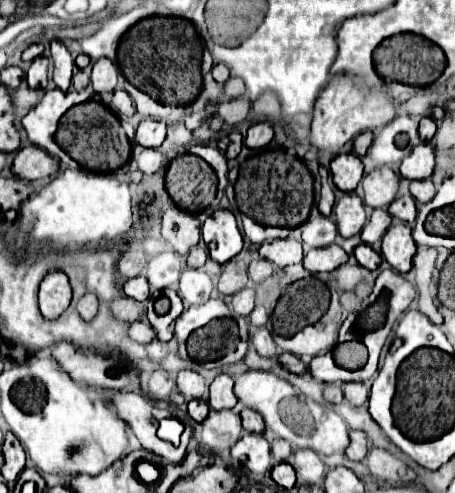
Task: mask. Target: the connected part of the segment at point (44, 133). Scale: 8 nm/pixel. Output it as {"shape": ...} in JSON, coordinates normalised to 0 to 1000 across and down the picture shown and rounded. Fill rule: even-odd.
{"shape":[[[200,176],[182,181],[182,185],[130,185],[130,181],[116,181],[116,185],[103,185],[90,201],[90,209],[81,217],[73,217],[51,241],[46,241],[46,254],[59,270],[59,282],[99,302],[103,310],[112,310],[116,318],[125,318],[134,331],[143,331],[147,339],[156,343],[169,343],[174,331],[160,327],[125,290],[121,290],[121,266],[125,266],[125,249],[134,241],[134,233],[160,217],[160,213],[174,213],[191,201],[200,201],[204,185]]]}

